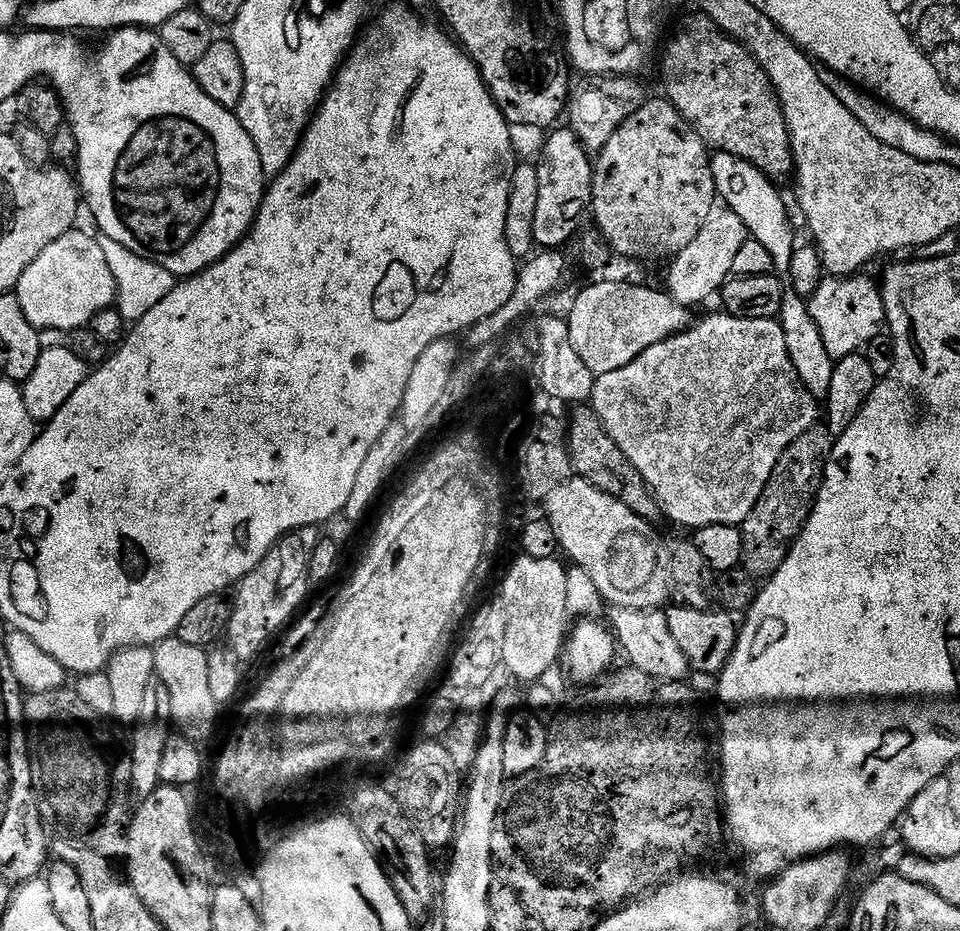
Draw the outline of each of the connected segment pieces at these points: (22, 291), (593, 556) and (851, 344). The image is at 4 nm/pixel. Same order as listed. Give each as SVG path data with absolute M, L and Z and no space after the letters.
M73 230L58 238L58 242L50 242L34 262L22 274L22 278L16 283L14 295L22 302L22 310L26 318L37 330L53 328L56 332L71 334L78 328L91 325L92 319L102 310L113 307L116 304L116 283L114 274L110 274L110 262L106 262L106 254L102 254L102 246L94 235L87 236L81 230Z
M579 478L562 482L562 486L547 493L546 500L548 500L546 519L550 526L554 526L554 534L560 543L560 552L568 555L575 567L584 570L594 580L594 585L609 605L617 608L660 610L673 599L672 554L669 545L667 543L664 545L663 538L652 529L655 527L638 514L634 514L630 506L598 490L589 480Z
M857 274L843 278L824 278L816 292L807 298L811 318L822 334L826 350L835 361L847 356L857 355L867 349L868 344L886 328L886 317L883 307L872 308L874 284L867 280L867 275Z

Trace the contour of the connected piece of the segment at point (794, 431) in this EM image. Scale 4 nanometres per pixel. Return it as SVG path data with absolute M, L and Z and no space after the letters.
M727 314L719 315L708 316L705 320L697 319L684 331L677 332L675 336L650 346L650 350L634 358L634 362L630 362L622 370L597 376L590 401L591 408L596 411L596 417L602 427L608 431L610 438L614 438L618 450L622 450L622 454L626 454L626 458L638 470L638 474L642 474L645 484L648 485L648 491L656 497L661 513L689 530L719 524L743 525L745 518L754 510L762 490L766 490L766 482L770 482L770 474L774 474L774 466L778 466L778 458L782 458L790 442L794 442L802 434L806 434L806 430L817 427L818 424L816 420L818 400L803 385L794 363L791 362L786 337L779 319L751 320Z

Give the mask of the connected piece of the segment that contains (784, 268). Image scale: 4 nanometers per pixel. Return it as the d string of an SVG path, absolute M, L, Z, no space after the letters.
M716 154L711 157L711 162L717 197L730 210L734 210L738 218L742 218L749 237L762 242L762 247L770 253L773 269L777 273L788 274L791 270L791 258L794 257L798 247L798 240L795 230L792 229L792 220L788 217L788 208L784 205L779 190L776 189L779 187L749 160Z

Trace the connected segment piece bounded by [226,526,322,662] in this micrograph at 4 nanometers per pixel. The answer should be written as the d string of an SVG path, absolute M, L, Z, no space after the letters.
M319 527L299 528L288 532L258 562L250 575L240 581L236 592L236 604L231 605L232 616L228 620L226 633L227 647L236 660L252 660L268 644L275 632L280 632L288 624L288 619L304 604L310 589L310 558L318 550L322 539Z

